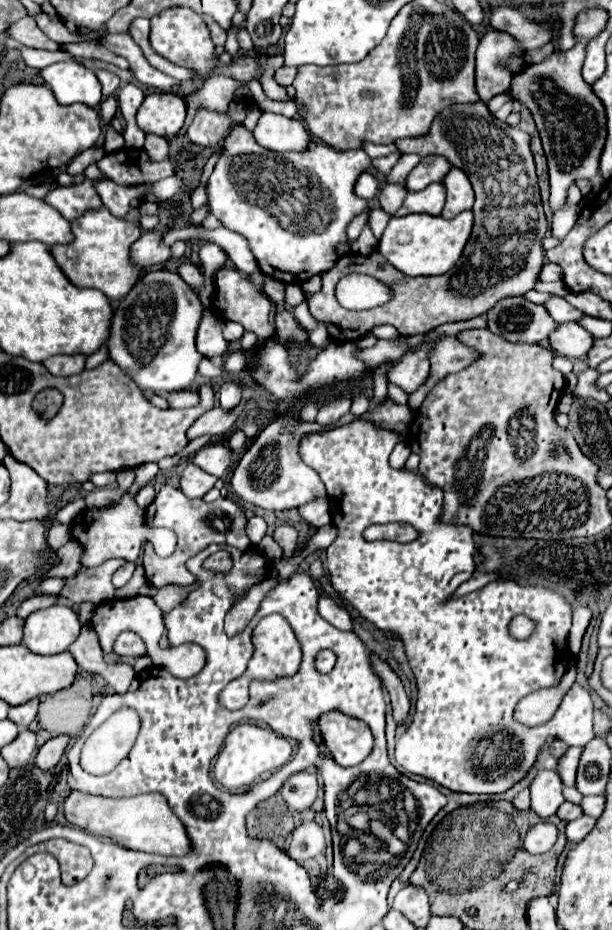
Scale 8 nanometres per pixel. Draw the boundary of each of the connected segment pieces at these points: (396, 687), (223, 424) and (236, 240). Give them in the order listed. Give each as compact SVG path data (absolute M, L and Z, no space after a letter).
M370 655L372 657L372 665L378 673L378 677L384 681L388 693L390 693L390 699L392 699L392 715L394 715L394 721L398 725L402 725L410 713L410 699L408 695L404 693L404 687L400 683L400 679L396 677L396 673L388 667L388 663L380 661L376 655Z
M242 401L238 403L232 411L224 411L220 407L214 407L212 411L204 413L194 425L192 429L188 429L188 439L196 439L204 433L210 433L210 435L224 435L232 429L232 425L236 423L236 419L244 413L248 401Z
M218 227L218 229L212 231L212 241L214 241L216 245L220 245L220 247L228 253L230 261L236 265L238 271L242 271L242 273L252 273L254 269L258 269L258 263L256 263L254 255L250 253L246 239L240 237L238 233L228 231L228 229L224 229L224 227Z

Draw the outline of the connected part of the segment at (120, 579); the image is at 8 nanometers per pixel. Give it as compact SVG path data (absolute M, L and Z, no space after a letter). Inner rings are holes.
M124 563L116 573L114 573L114 577L112 577L112 583L114 583L114 587L122 587L122 585L126 585L128 583L128 579L132 577L132 573L134 573L134 563Z

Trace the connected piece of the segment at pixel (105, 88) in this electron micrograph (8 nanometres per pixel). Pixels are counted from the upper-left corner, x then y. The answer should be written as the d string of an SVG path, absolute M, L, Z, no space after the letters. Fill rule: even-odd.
M96 69L94 73L96 73L98 81L102 83L102 93L104 93L104 97L112 95L112 93L116 91L116 87L120 85L120 79L118 79L118 75L114 75L112 71L106 71L106 69Z

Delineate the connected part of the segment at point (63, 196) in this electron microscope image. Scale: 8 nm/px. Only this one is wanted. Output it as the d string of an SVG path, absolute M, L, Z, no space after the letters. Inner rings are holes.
M86 179L80 185L74 187L58 187L48 197L46 203L56 207L68 221L78 219L78 215L84 215L90 209L100 209L102 201L96 195L96 189L92 187L92 181Z

